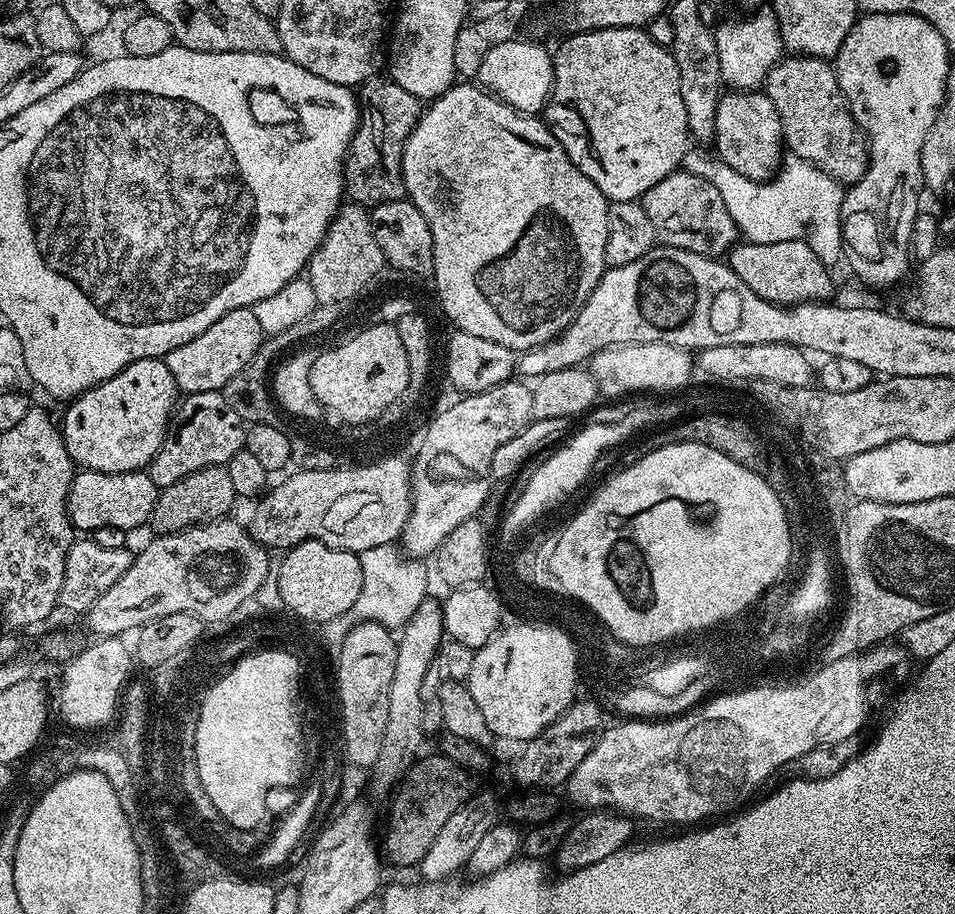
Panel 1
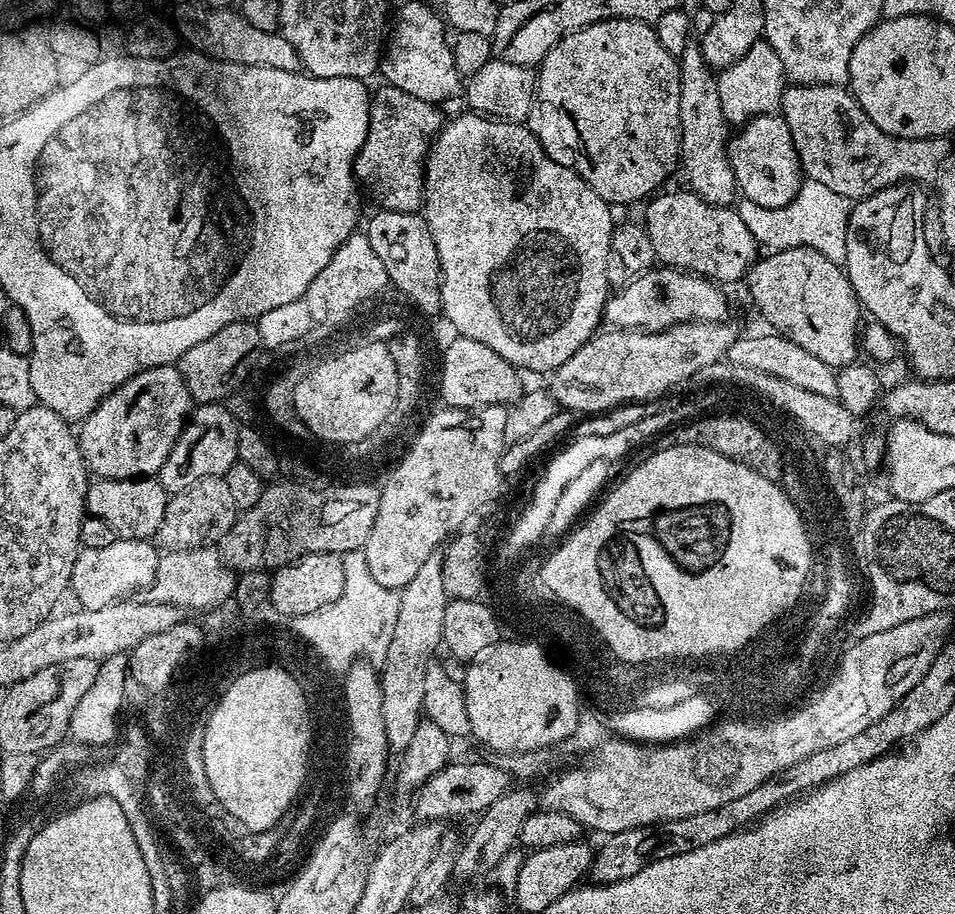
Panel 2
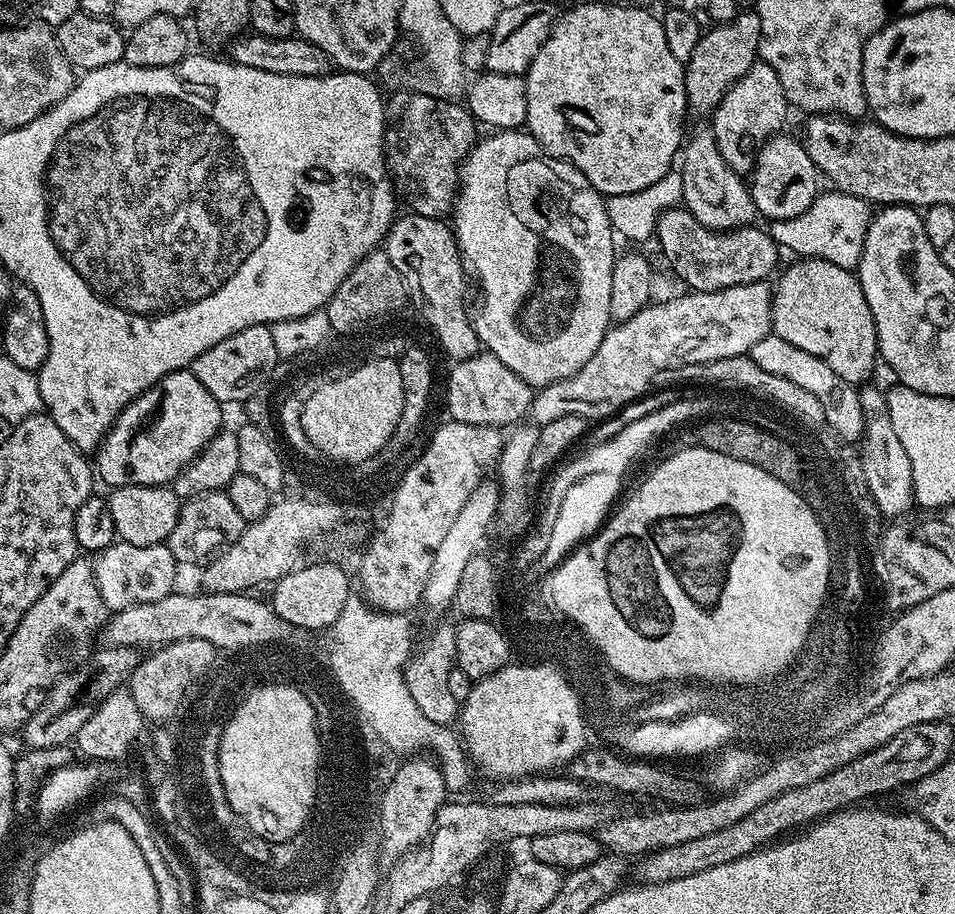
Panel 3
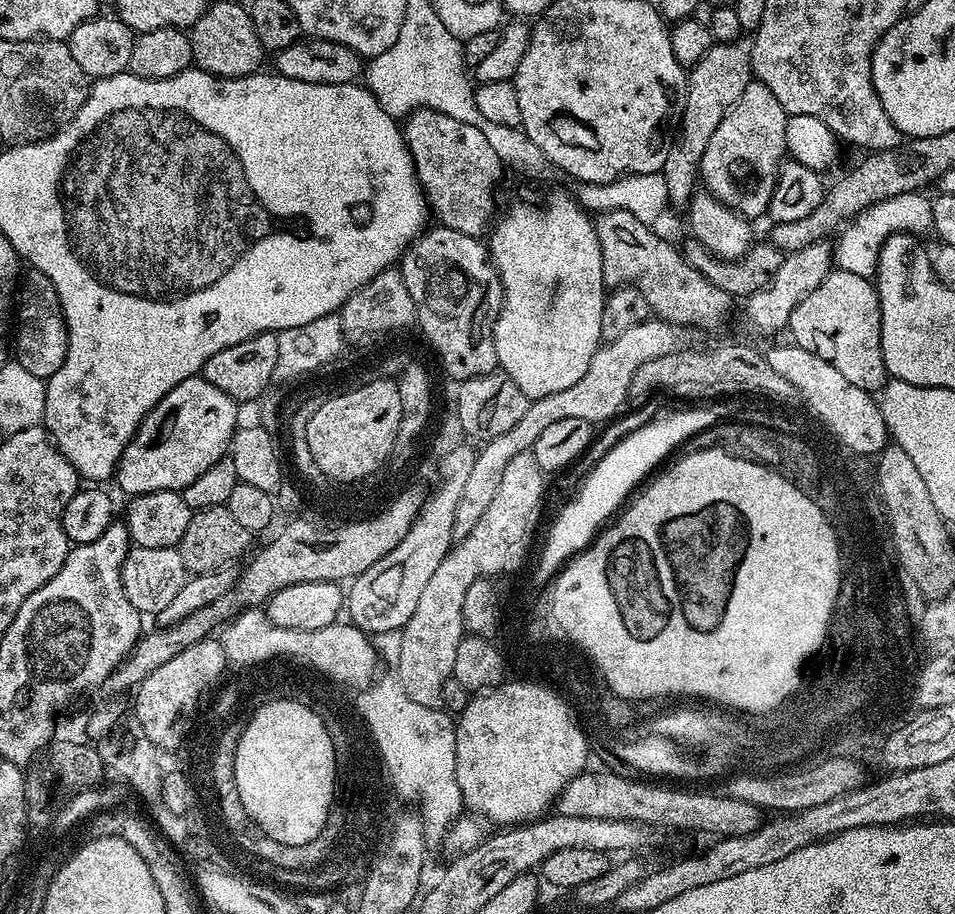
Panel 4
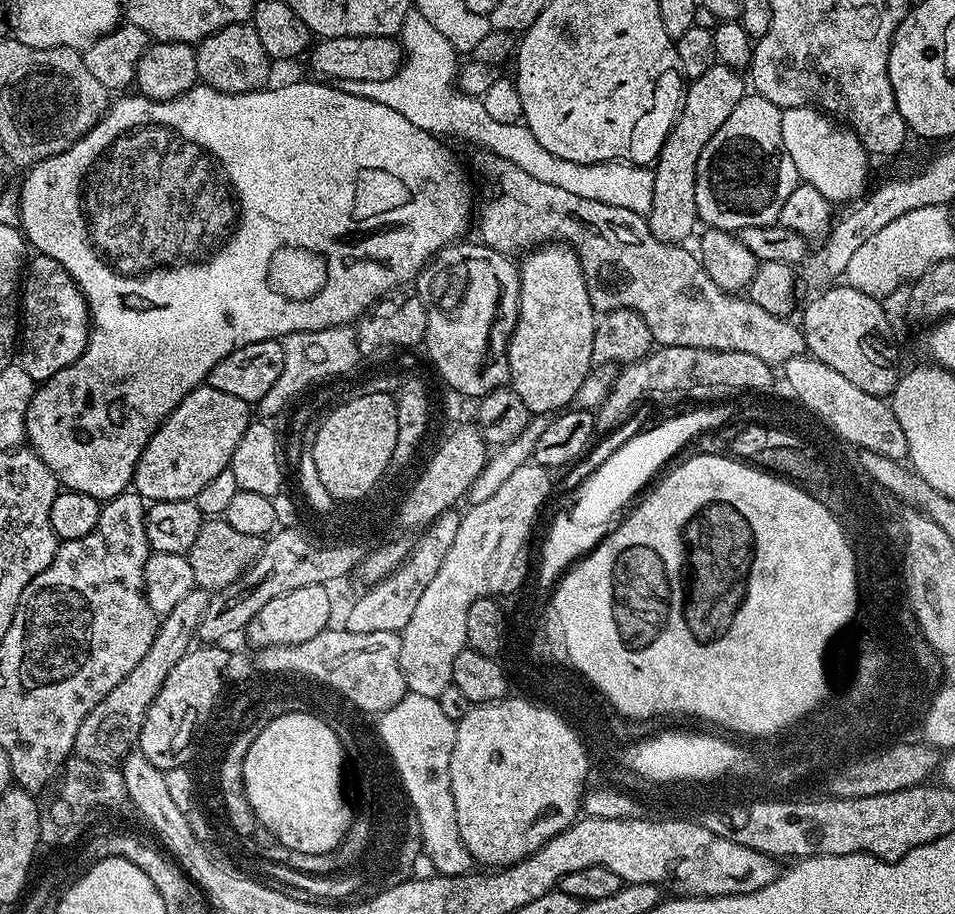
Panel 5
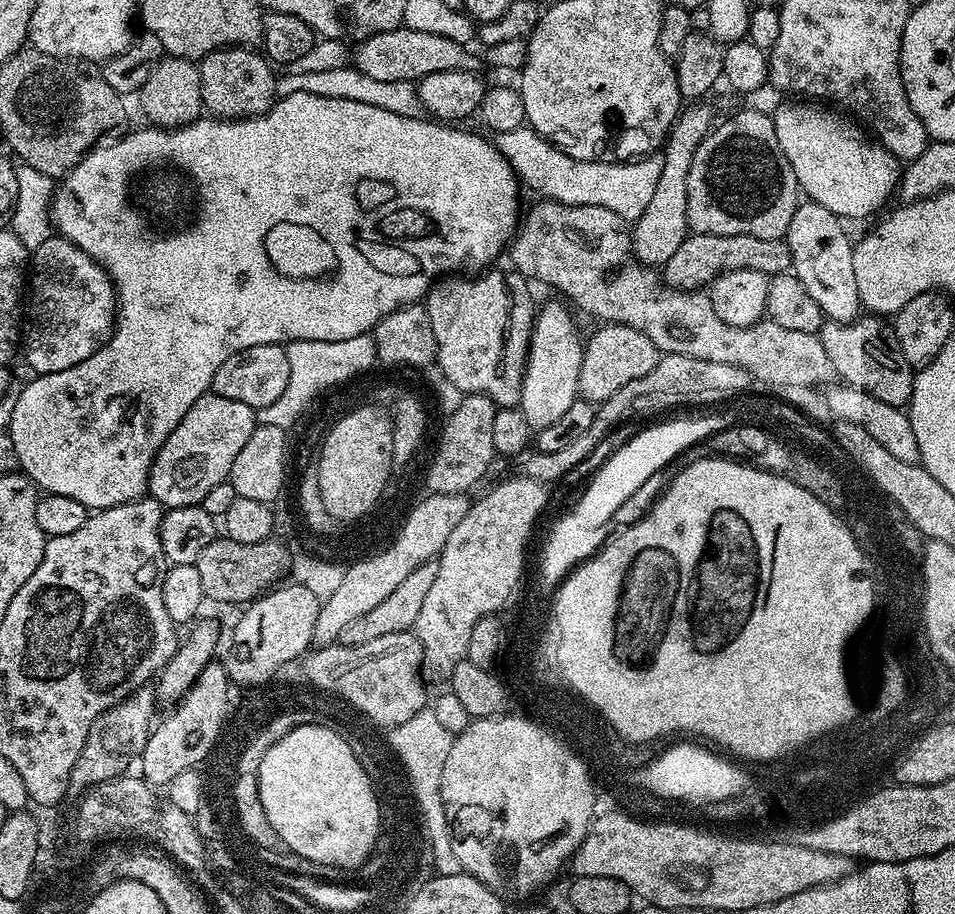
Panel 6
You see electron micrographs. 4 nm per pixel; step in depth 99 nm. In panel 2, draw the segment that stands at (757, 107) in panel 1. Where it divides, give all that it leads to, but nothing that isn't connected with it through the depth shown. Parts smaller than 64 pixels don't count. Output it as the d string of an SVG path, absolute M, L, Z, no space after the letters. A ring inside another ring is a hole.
M755 116L739 129L728 142L728 157L734 170L739 195L758 206L786 206L798 194L802 183L800 156L796 153L790 126L783 116Z

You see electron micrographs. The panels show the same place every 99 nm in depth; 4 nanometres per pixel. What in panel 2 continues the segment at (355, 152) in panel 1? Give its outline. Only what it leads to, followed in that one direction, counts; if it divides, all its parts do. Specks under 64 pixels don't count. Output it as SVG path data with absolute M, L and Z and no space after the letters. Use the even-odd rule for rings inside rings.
M385 83L384 88L375 89L371 97L372 123L368 127L366 142L360 155L356 157L354 169L361 185L372 184L372 196L377 200L381 209L390 212L421 211L425 200L424 178L428 157L436 137L440 135L441 128L446 123L446 116L440 113L441 109L430 102L422 102L422 98L414 98L414 94L406 94L406 90L398 90L390 83Z

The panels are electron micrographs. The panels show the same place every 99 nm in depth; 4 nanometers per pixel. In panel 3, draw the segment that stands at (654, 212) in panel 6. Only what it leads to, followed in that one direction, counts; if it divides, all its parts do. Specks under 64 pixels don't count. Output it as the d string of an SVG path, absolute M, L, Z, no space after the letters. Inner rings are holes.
M741 10L735 18L725 24L717 24L701 35L694 54L690 54L688 63L684 65L684 85L686 86L686 98L688 99L688 112L707 117L715 112L716 107L722 102L726 90L738 82L750 70L750 66L757 63L760 55L760 39L762 38L762 22L754 10Z

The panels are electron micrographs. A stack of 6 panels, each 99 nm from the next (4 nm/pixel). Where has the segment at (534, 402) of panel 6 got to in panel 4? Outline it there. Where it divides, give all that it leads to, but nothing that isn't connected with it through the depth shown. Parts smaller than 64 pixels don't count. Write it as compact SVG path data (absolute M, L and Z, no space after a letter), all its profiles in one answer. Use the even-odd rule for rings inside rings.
M552 192L541 204L520 200L505 210L504 217L501 220L499 217L491 225L486 236L486 247L492 263L496 266L496 273L500 275L499 287L502 292L504 288L504 301L502 299L499 301L498 311L490 328L490 343L496 352L499 371L509 376L514 386L518 386L518 390L522 390L522 394L526 394L529 401L546 398L546 394L558 394L558 390L566 390L574 386L574 382L578 382L578 378L586 374L586 366L590 366L590 358L594 358L602 343L602 306L606 299L606 285L602 274L602 250L598 246L598 234L593 217L581 208L569 193L568 196L564 192Z

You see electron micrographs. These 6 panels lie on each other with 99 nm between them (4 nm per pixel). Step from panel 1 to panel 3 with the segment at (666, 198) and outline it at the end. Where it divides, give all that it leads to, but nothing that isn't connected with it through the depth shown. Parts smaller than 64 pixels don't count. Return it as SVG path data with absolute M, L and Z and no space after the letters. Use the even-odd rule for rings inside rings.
M683 206L663 212L656 223L654 240L655 243L660 243L660 252L664 255L665 262L672 267L673 274L685 284L685 289L694 292L720 292L730 286L746 286L759 280L767 281L768 275L777 271L776 263L782 255L781 249L772 241L772 235L763 227L749 226L713 233L706 226L702 226L702 222L698 222L698 218L694 218L694 214L690 214Z

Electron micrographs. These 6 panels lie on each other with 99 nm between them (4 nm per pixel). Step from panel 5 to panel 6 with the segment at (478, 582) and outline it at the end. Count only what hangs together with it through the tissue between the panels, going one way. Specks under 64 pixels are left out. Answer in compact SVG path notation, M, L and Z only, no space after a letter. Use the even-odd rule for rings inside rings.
M516 474L513 480L504 480L497 488L490 489L477 504L475 501L469 507L466 518L462 518L462 522L454 526L454 534L446 538L446 546L436 560L438 574L422 602L422 611L418 614L414 629L424 651L423 671L429 677L451 677L454 666L458 666L458 662L465 660L468 655L470 633L474 631L476 618L482 616L483 612L496 608L512 590L520 572L523 536L526 535L530 523L538 522L540 510L548 502L548 492L549 489L537 480Z

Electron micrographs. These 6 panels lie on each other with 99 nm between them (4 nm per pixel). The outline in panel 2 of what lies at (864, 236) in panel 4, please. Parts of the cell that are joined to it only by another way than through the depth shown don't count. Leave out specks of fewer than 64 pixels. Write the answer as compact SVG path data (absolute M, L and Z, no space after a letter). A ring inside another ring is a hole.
M805 179L798 194L786 206L767 208L741 199L738 211L742 222L746 222L750 234L754 234L757 244L765 249L806 246L826 254L826 258L837 262L843 261L846 254L850 204L842 194L834 194L834 190L822 186L822 182Z

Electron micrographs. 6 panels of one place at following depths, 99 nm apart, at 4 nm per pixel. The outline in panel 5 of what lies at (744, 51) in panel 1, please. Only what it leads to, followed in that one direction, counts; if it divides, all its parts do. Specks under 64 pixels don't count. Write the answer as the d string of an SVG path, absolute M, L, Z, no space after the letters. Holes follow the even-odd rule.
M745 94L742 102L734 106L730 118L718 126L718 134L706 142L702 158L698 158L698 174L694 186L696 214L701 225L720 228L724 232L739 233L746 226L770 226L779 221L782 204L794 194L800 180L794 158L782 142L782 109L757 94Z

